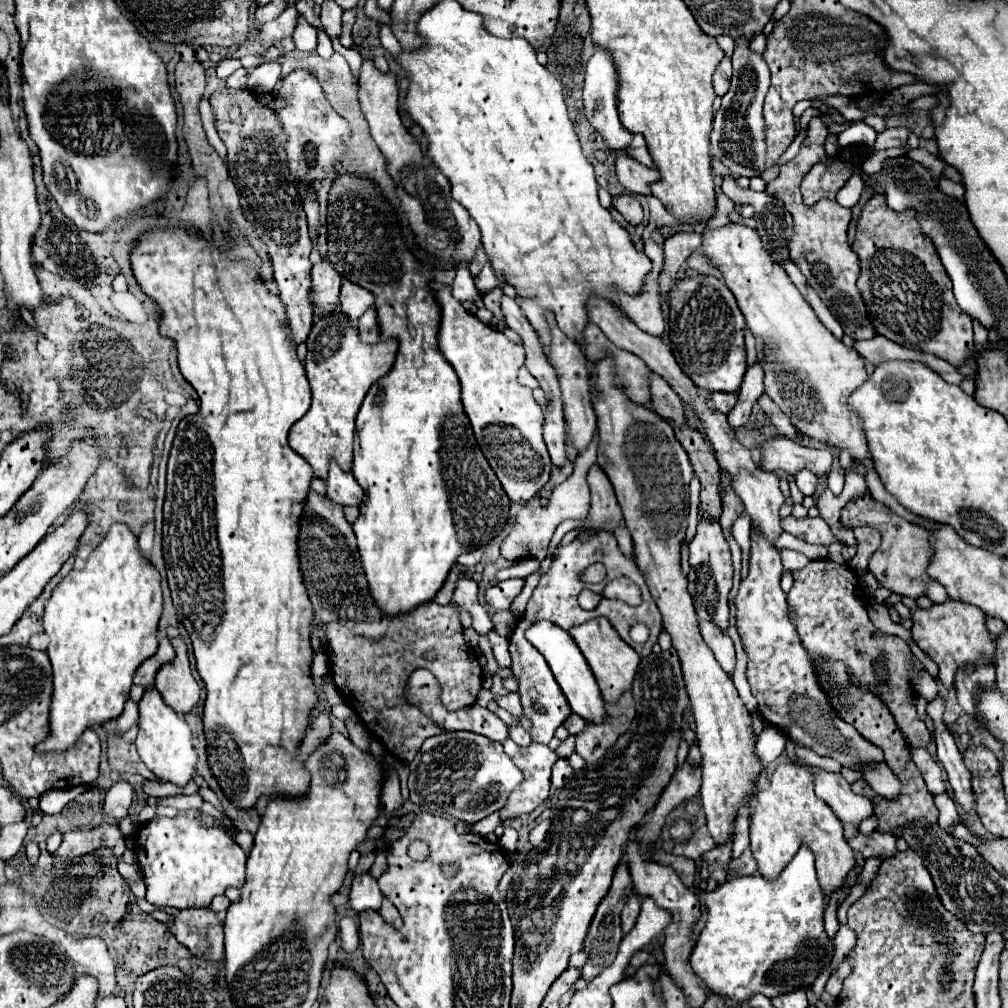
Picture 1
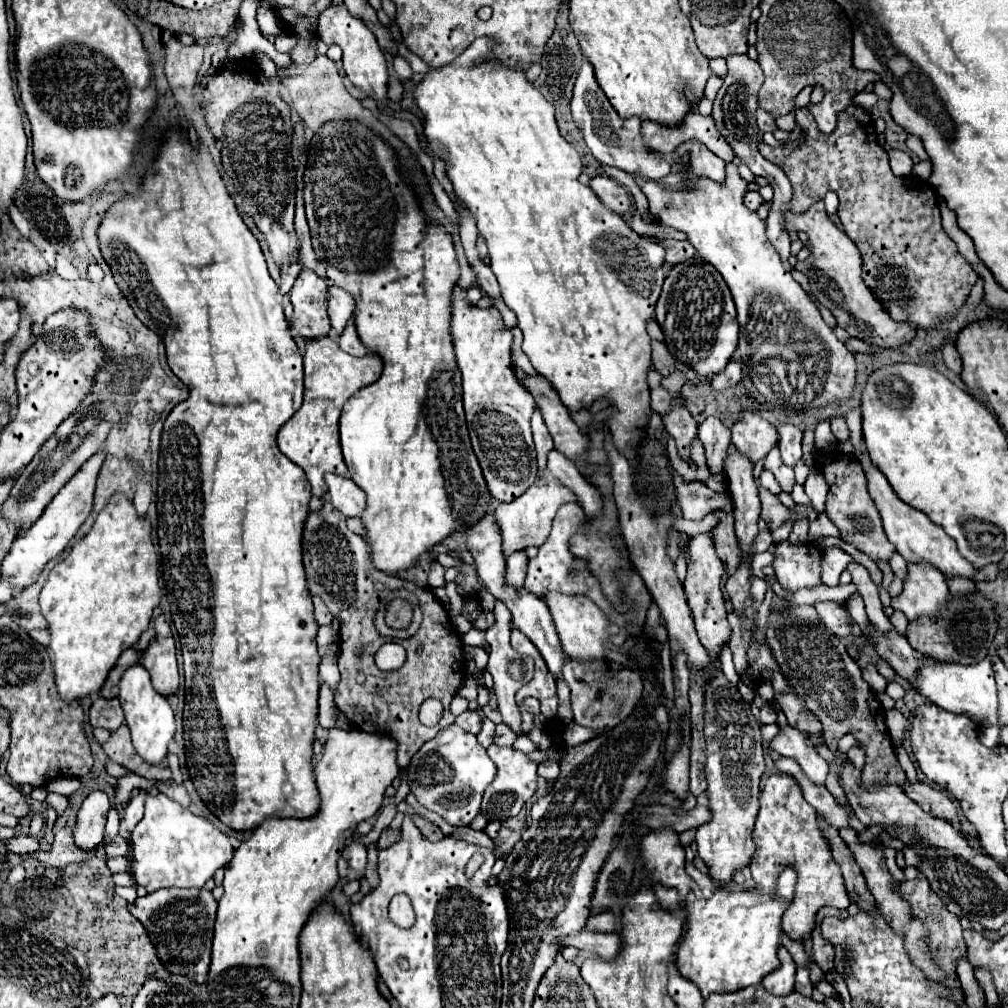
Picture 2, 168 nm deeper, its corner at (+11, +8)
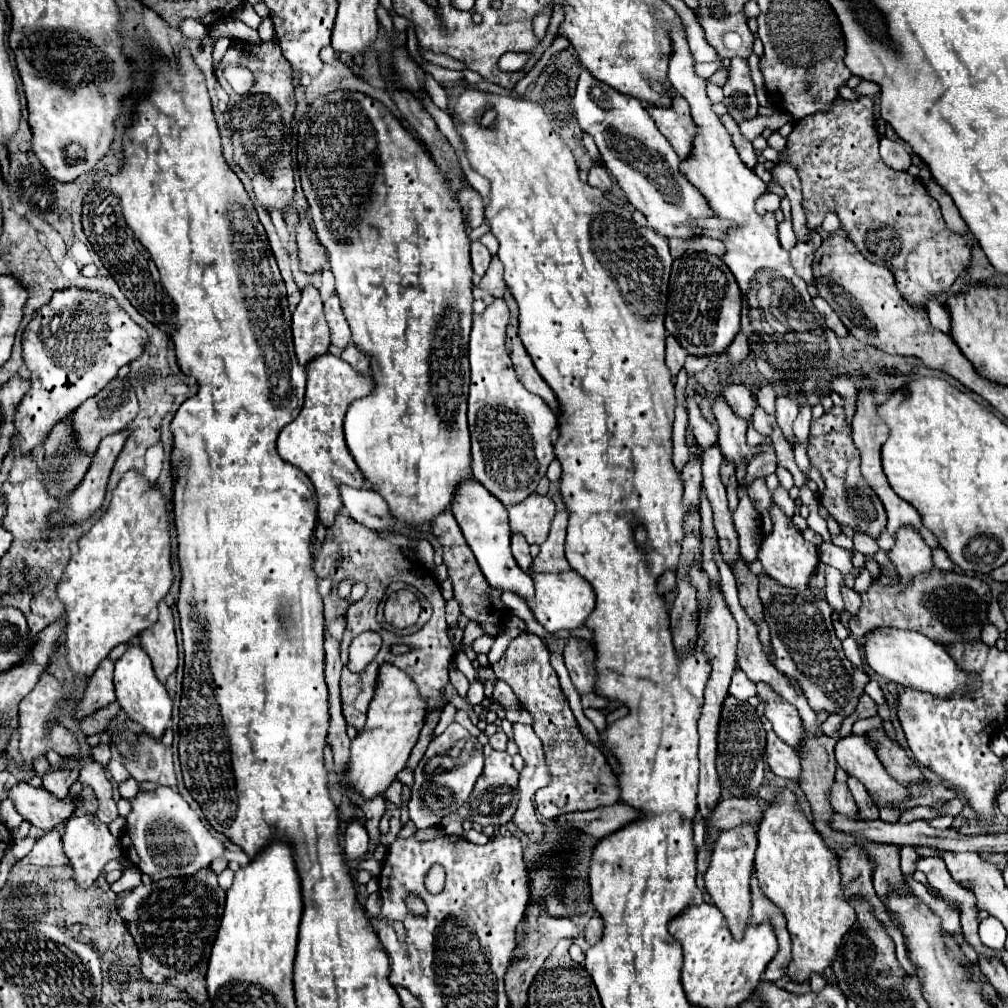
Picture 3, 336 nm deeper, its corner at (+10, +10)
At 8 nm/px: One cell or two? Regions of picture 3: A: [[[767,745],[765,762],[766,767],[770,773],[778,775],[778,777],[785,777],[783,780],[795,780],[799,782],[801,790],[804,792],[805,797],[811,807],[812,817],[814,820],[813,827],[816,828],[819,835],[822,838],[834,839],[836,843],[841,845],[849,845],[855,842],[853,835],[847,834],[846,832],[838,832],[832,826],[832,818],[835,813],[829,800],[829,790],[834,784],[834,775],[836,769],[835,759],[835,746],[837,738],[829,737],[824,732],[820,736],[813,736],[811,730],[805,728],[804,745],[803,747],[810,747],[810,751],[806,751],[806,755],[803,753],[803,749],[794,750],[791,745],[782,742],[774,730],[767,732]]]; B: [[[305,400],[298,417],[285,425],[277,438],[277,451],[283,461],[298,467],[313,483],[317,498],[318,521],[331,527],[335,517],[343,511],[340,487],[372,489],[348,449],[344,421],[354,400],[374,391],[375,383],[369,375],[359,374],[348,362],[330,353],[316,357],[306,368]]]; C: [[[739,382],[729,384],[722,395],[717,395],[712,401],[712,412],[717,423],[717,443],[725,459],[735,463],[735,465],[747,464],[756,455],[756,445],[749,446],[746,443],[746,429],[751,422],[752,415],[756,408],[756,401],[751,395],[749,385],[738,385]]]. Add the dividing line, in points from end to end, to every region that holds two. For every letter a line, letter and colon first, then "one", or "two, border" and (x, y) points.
A: two, border (797, 750), (796, 752), (800, 757), (799, 781)
B: one
C: two, border (722, 395), (731, 409), (739, 417), (749, 422)

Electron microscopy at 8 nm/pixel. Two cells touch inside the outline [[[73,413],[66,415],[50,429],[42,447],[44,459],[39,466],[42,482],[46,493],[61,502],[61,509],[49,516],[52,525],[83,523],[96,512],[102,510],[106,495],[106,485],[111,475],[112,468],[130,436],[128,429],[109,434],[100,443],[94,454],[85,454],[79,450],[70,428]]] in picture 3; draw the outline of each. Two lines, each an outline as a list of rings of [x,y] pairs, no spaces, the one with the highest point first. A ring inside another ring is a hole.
[[[73,413],[66,415],[65,419],[61,419],[53,429],[50,429],[48,436],[42,443],[44,459],[39,466],[46,493],[61,503],[67,502],[68,496],[82,483],[93,458],[93,454],[85,454],[76,445],[70,428],[71,420],[73,420]]]
[[[123,429],[122,431],[118,431],[118,433],[109,434],[102,439],[100,446],[93,454],[92,464],[86,472],[82,483],[68,496],[67,502],[61,503],[61,509],[49,516],[52,525],[83,523],[96,514],[96,512],[102,510],[102,504],[105,499],[104,495],[106,495],[106,485],[110,478],[112,468],[114,468],[118,455],[121,453],[122,448],[124,448],[129,436],[130,431]]]

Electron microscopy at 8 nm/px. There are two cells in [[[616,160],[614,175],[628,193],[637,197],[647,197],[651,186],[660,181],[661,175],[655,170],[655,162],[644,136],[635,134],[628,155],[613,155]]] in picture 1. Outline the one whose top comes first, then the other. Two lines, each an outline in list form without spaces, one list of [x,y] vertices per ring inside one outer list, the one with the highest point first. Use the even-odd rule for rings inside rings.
[[[635,134],[635,137],[633,137],[628,155],[645,165],[645,167],[655,168],[655,162],[648,149],[648,144],[646,144],[646,140],[641,134]]]
[[[613,155],[613,160],[616,160],[614,175],[628,193],[645,198],[652,193],[652,184],[660,181],[659,171],[645,167],[632,156]]]

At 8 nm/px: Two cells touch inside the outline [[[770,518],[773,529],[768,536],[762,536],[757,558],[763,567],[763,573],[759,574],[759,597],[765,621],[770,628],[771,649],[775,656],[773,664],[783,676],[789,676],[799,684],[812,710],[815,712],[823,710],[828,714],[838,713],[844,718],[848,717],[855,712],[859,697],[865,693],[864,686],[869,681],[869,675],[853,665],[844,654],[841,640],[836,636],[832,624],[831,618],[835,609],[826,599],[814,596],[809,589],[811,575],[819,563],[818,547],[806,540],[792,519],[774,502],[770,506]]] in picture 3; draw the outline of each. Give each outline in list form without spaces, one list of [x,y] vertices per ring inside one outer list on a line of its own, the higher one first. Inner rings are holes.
[[[776,503],[770,506],[770,518],[773,529],[768,536],[762,536],[760,548],[758,549],[758,560],[770,578],[778,581],[784,587],[790,587],[795,591],[809,589],[811,575],[819,563],[818,547],[806,540],[802,532],[795,527],[792,519]]]
[[[766,572],[759,574],[759,597],[763,606],[765,621],[770,628],[771,649],[775,656],[776,670],[783,676],[793,678],[802,688],[803,695],[815,712],[826,711],[828,714],[838,713],[844,718],[855,712],[859,697],[865,693],[864,686],[869,681],[869,675],[853,665],[844,654],[841,640],[835,634],[832,624],[832,613],[835,609],[826,599],[816,597],[811,589],[795,591],[784,587],[778,581],[769,577]]]

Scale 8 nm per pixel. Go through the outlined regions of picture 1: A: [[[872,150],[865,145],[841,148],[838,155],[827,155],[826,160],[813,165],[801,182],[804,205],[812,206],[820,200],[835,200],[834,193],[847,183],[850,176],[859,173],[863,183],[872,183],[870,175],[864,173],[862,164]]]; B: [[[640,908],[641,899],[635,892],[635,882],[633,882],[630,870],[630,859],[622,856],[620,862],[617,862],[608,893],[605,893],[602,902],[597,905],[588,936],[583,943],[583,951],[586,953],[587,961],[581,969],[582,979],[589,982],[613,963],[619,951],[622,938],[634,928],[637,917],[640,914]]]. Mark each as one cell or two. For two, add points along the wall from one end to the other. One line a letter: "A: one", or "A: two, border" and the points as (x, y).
A: one
B: two, border (635, 893), (632, 893), (627, 898), (626, 904), (621, 910), (620, 927), (624, 935)

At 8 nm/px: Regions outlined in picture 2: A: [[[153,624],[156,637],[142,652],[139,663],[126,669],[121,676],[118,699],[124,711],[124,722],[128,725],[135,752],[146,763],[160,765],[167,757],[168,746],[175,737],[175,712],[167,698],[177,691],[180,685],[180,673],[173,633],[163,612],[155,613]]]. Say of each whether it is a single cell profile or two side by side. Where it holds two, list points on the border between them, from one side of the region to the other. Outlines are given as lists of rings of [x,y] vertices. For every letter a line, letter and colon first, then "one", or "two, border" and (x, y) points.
A: two, border (138, 663), (148, 673), (151, 685), (166, 698)

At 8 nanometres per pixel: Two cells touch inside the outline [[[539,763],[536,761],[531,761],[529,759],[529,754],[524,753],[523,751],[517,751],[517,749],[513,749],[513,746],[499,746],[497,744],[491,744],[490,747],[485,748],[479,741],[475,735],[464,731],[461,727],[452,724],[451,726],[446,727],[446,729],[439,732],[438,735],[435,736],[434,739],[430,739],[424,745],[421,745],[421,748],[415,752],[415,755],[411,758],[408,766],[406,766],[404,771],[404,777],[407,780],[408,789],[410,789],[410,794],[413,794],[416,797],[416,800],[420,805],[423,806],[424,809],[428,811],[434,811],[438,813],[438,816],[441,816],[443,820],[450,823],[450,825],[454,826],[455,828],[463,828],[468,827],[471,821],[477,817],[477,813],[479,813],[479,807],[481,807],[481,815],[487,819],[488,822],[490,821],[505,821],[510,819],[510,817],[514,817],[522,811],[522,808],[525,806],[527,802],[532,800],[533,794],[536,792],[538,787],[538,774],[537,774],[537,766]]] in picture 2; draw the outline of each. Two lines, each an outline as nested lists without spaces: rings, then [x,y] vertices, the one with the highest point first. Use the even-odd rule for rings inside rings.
[[[452,724],[439,732],[434,739],[430,739],[421,745],[421,748],[415,752],[408,766],[406,766],[404,775],[410,794],[416,797],[424,809],[438,813],[438,816],[441,816],[443,820],[455,828],[463,828],[468,827],[471,821],[477,817],[484,791],[497,776],[497,766],[489,758],[487,748],[479,743],[475,735]]]
[[[491,744],[487,749],[489,758],[497,766],[497,776],[485,789],[481,803],[481,815],[490,821],[505,821],[522,811],[527,802],[532,800],[538,787],[537,766],[539,763],[531,761],[529,754],[513,749],[513,746],[499,746]]]

